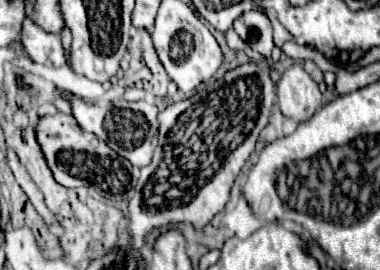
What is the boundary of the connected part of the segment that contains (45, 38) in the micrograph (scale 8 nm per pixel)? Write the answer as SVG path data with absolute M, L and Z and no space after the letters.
M28 18L22 24L20 42L24 44L28 56L34 56L34 62L40 62L44 66L54 66L54 68L66 64L60 36L40 30L40 26L28 22Z

